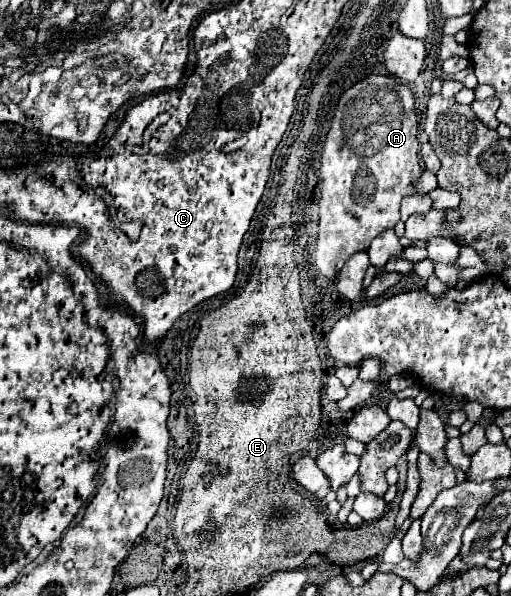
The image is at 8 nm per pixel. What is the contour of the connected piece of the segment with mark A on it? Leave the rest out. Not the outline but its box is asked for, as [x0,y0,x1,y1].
[315,73,421,279]

